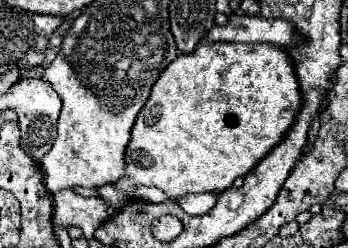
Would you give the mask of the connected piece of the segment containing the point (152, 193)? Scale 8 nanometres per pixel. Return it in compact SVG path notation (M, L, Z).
M142 185L136 189L133 198L142 199L147 202L151 201L152 203L160 203L169 200L161 190L155 187L146 187Z

